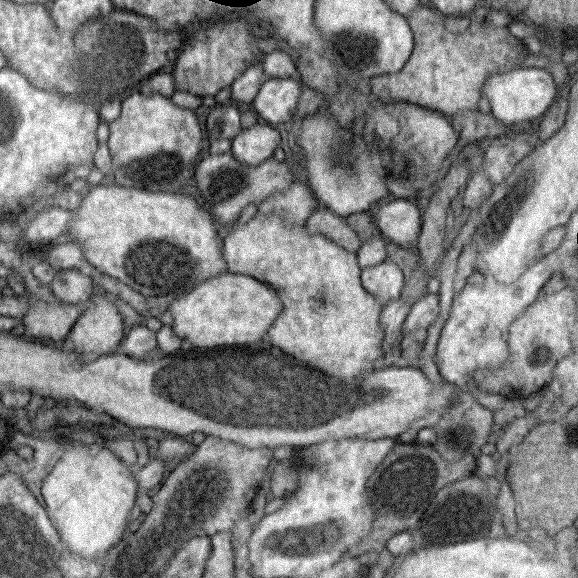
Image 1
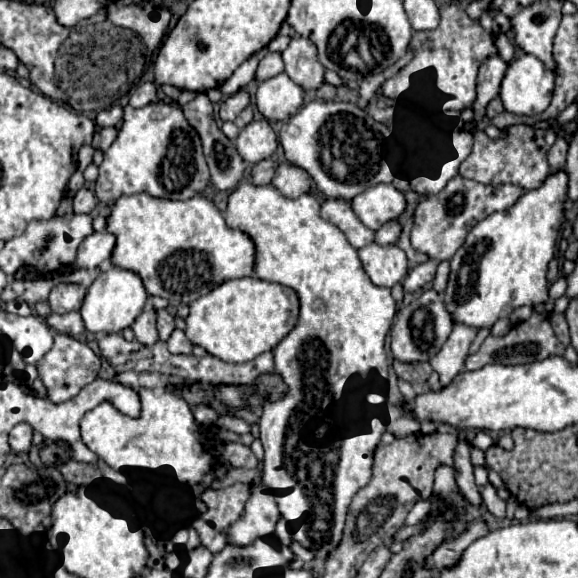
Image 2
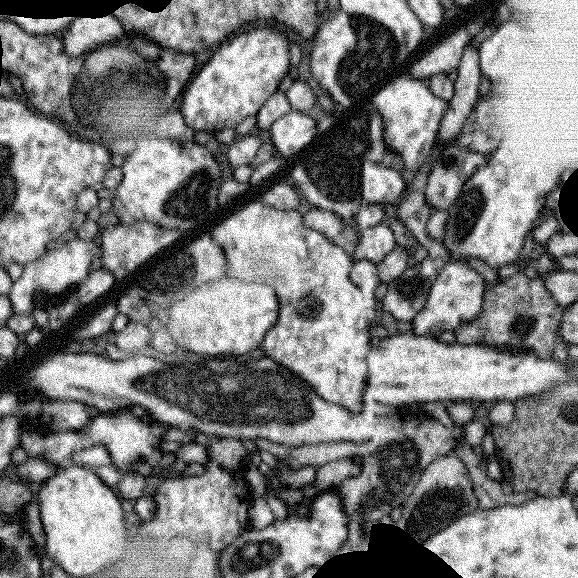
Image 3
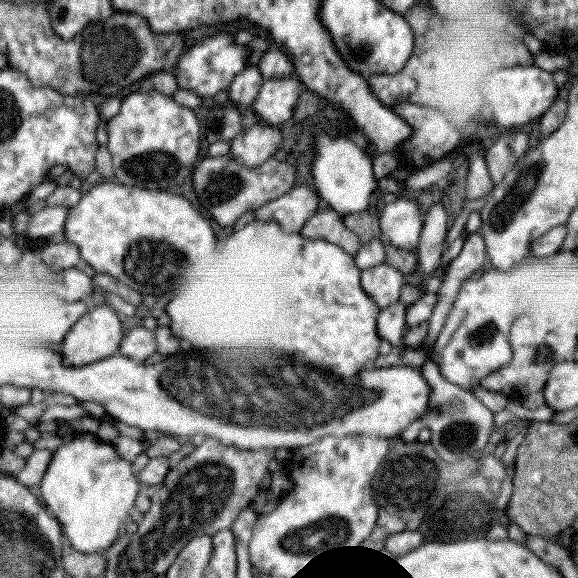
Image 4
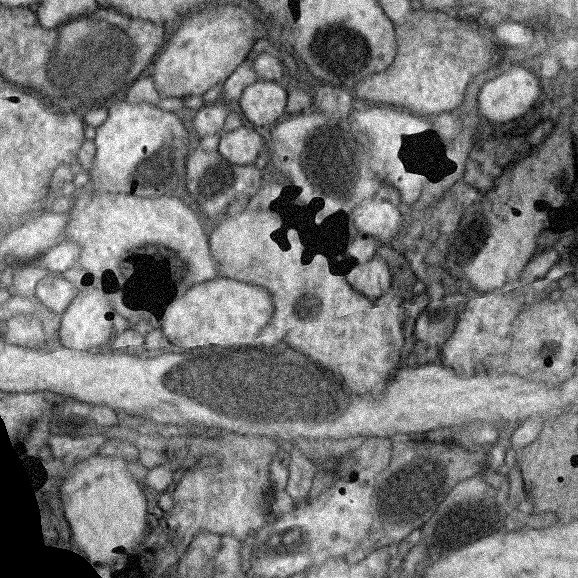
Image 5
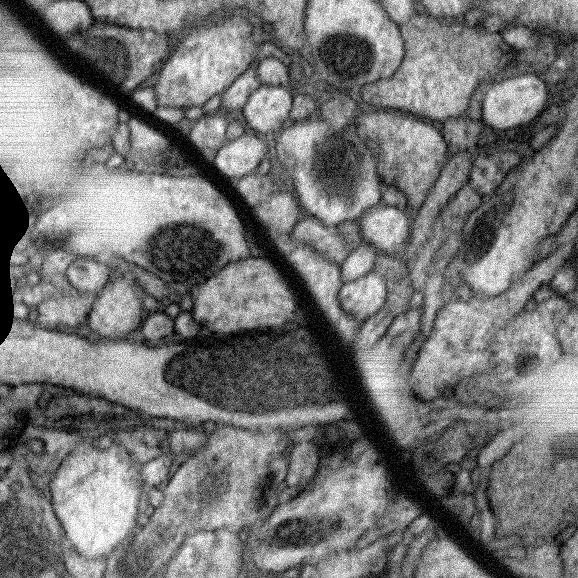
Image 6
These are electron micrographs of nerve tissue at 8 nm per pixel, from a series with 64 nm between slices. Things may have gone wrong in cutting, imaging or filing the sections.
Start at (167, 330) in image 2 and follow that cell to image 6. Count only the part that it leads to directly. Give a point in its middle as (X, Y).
(152, 285)

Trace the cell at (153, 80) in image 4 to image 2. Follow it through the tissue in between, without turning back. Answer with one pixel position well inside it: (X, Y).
(146, 95)

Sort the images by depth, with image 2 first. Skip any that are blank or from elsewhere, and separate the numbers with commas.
2, 3, 5, 6, 1, 4

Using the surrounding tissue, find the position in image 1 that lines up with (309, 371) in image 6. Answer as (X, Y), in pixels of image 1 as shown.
(282, 394)

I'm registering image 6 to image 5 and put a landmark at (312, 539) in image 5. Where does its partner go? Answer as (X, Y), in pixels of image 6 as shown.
(310, 531)

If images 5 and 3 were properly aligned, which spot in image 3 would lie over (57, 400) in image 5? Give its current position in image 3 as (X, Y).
(23, 395)

